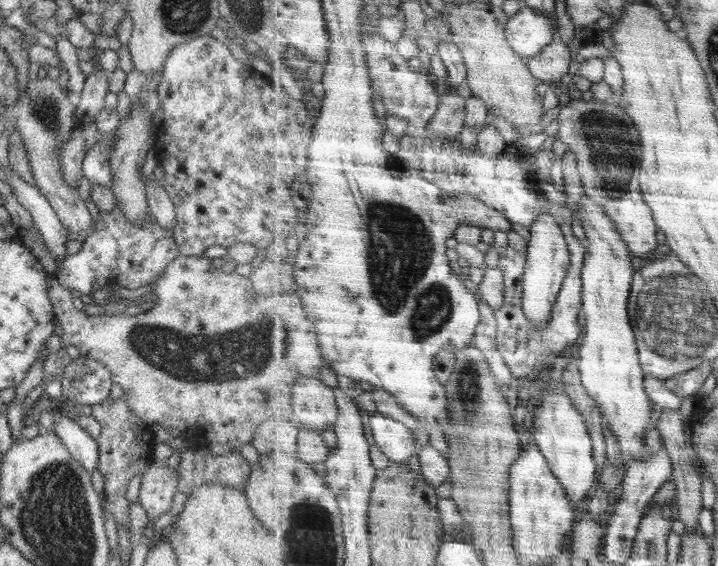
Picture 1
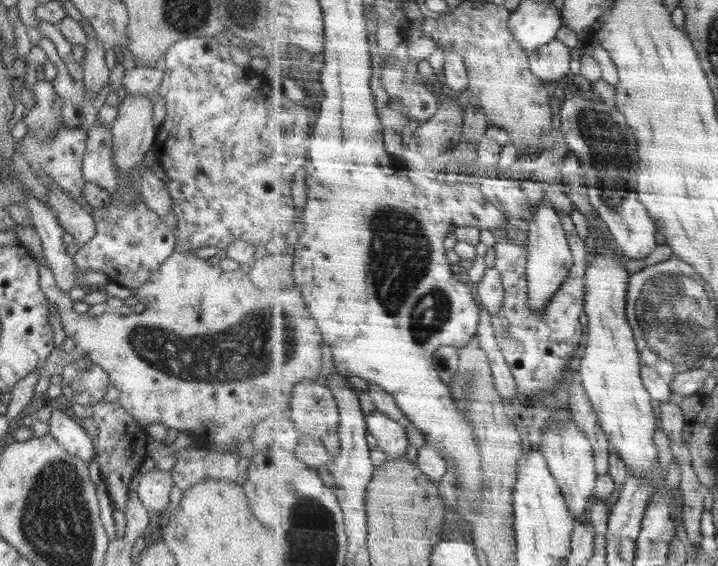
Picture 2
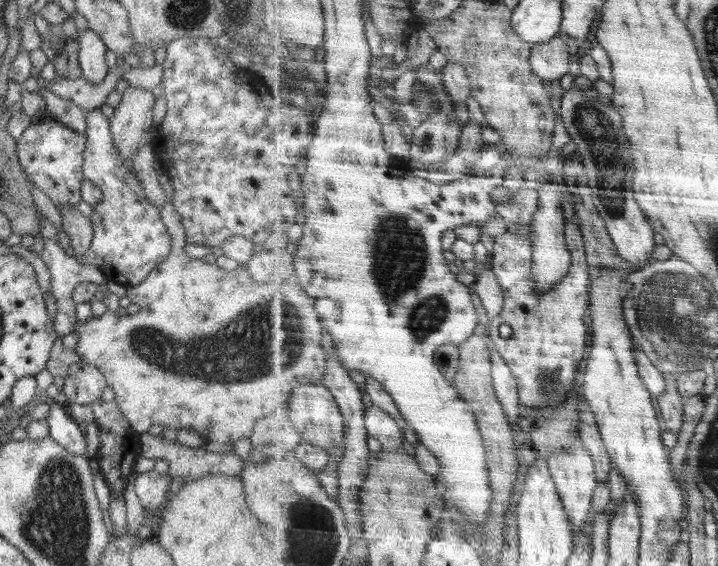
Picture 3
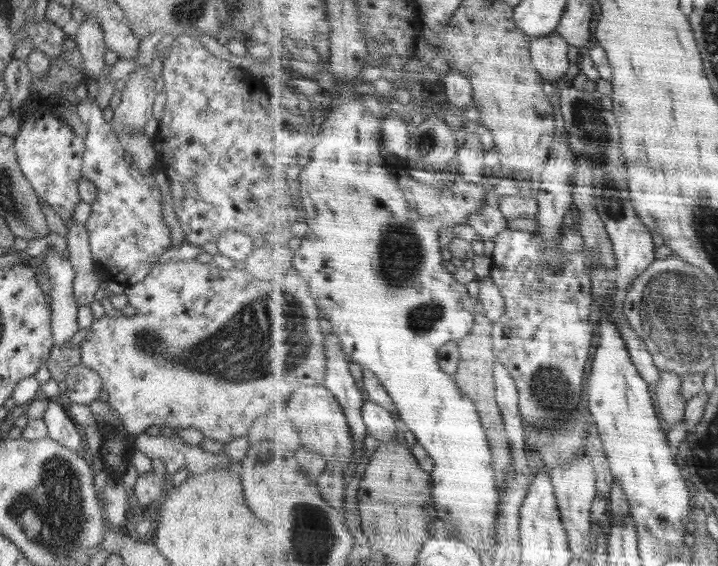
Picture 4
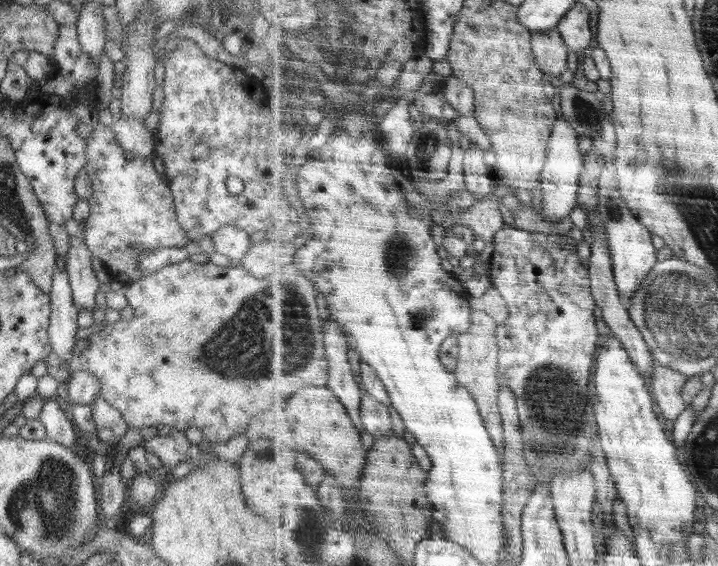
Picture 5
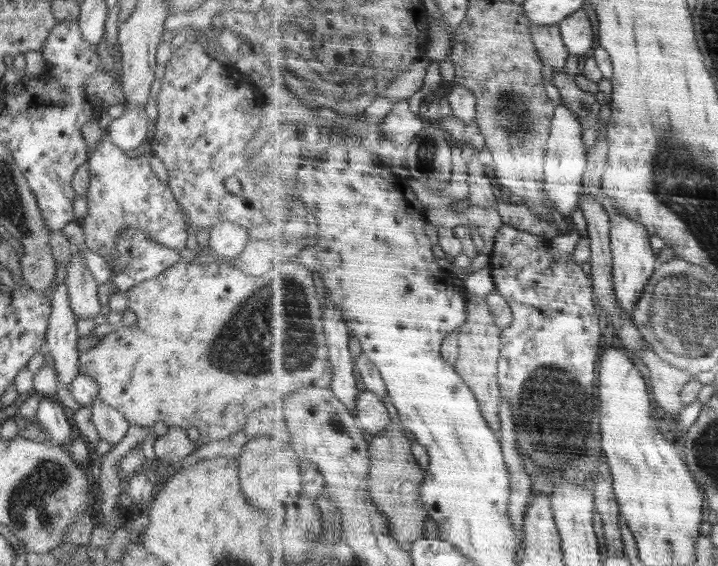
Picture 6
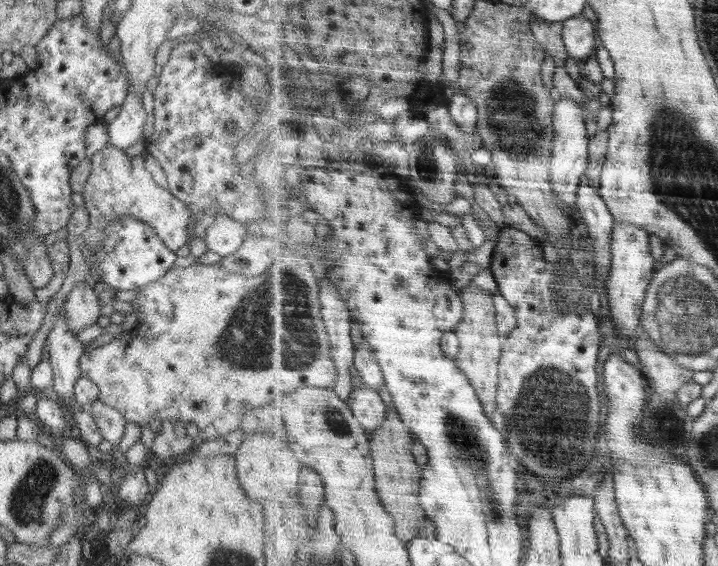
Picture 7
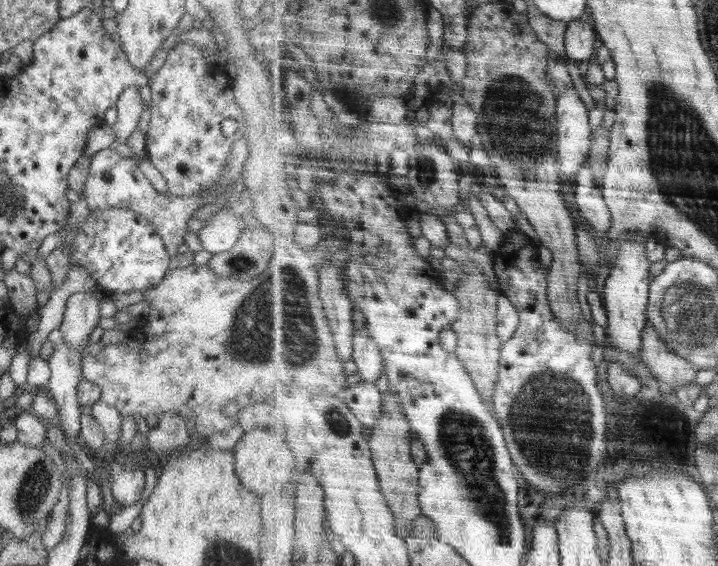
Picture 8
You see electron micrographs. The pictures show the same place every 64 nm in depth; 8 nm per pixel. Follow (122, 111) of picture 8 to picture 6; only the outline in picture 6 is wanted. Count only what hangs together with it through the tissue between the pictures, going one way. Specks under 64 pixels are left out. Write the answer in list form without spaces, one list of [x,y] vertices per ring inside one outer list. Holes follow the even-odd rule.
[[[128,107],[106,129],[108,143],[113,143],[118,148],[127,150],[138,148],[148,141],[149,119],[144,110],[136,107]]]

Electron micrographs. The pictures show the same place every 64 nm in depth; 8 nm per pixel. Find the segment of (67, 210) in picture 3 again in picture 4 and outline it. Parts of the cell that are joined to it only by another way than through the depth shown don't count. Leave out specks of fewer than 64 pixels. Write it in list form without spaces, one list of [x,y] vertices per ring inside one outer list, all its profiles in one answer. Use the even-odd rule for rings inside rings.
[[[69,218],[65,223],[68,227],[66,234],[70,265],[76,273],[73,284],[73,296],[78,307],[89,306],[90,303],[98,298],[102,293],[100,290],[101,282],[98,282],[92,274],[94,262],[92,262],[90,251],[90,235],[84,223],[80,223]]]

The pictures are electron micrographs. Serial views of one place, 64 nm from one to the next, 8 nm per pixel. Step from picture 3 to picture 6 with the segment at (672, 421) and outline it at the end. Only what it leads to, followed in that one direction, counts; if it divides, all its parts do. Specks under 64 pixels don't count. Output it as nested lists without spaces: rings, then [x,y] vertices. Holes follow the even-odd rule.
[[[648,341],[644,345],[643,360],[650,369],[655,400],[668,415],[681,414],[687,407],[681,397],[682,391],[695,376],[663,359]]]

